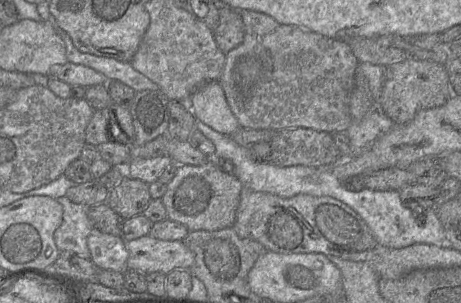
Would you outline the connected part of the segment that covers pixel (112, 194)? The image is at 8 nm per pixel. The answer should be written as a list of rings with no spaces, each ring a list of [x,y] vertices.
[[[126,174],[121,182],[109,191],[106,204],[122,219],[142,215],[152,200],[149,184]]]

